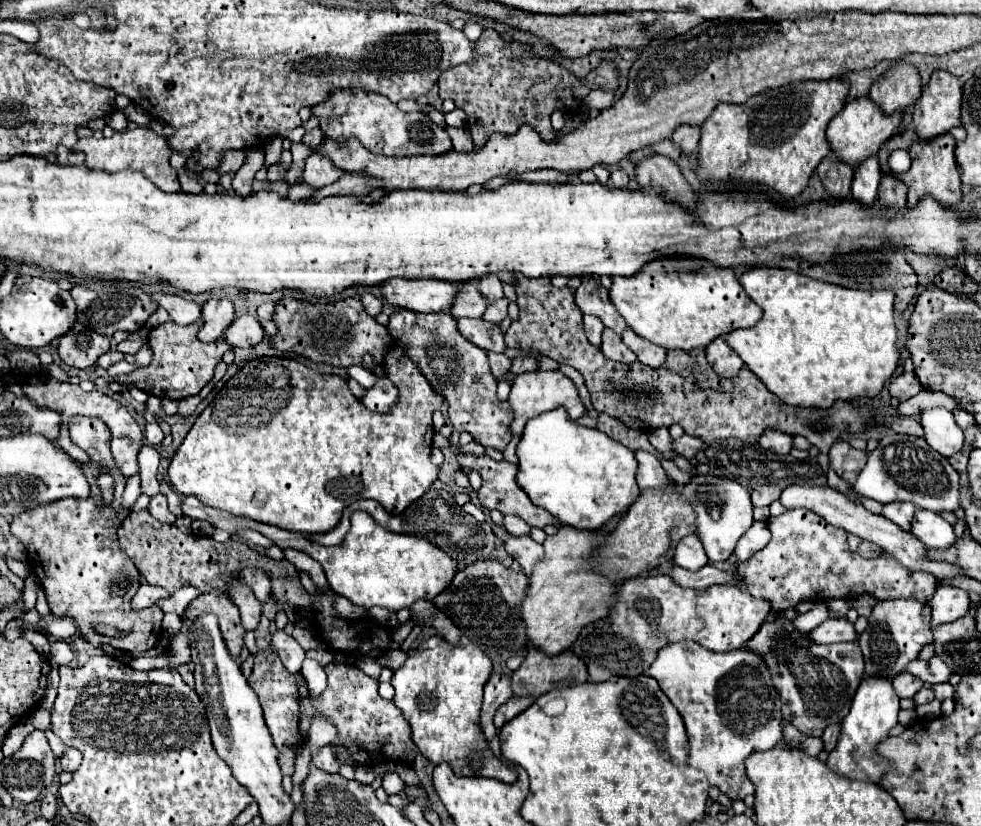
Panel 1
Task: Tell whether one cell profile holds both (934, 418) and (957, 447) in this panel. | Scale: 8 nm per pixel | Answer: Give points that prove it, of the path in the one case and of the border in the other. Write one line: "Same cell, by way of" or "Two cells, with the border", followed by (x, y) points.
Same cell, by way of (944, 434)

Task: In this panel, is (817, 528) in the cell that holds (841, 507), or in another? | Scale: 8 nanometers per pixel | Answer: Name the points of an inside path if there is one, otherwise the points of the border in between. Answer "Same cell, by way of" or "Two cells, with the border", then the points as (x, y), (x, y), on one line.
Two cells, with the border (786, 510), (803, 508), (813, 511), (813, 513), (825, 519), (827, 523), (845, 529), (848, 533)

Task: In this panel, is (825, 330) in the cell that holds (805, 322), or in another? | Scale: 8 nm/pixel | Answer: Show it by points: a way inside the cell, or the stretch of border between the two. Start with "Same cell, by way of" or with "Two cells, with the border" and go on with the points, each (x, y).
Same cell, by way of (811, 330)

